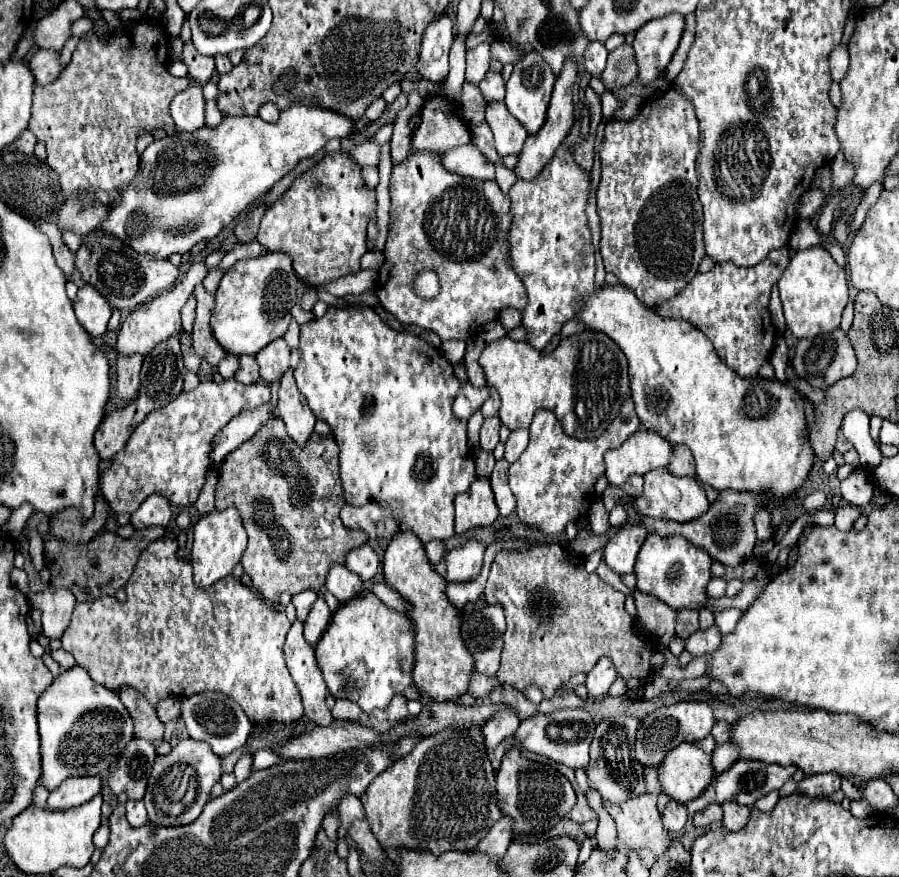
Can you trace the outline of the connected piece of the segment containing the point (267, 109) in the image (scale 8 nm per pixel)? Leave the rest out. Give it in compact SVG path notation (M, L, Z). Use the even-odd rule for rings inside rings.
M266 103L266 105L260 109L260 117L262 117L264 121L268 121L268 123L276 123L276 121L278 121L278 115L280 115L280 111L278 111L278 107L276 107L274 103Z

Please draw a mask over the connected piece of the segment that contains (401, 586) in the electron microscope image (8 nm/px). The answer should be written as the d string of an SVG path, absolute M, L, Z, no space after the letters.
M400 531L390 541L384 555L384 579L414 605L414 611L408 615L416 629L418 641L414 685L422 691L424 697L432 701L458 699L466 693L470 673L474 671L474 661L460 637L460 613L446 605L446 583L436 571L432 571L424 543L416 539L412 531Z

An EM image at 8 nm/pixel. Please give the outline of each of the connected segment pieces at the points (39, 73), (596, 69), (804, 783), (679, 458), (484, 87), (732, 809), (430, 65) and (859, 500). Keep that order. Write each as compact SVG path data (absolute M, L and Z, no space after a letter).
M40 49L30 57L28 65L34 75L36 85L50 85L56 81L56 77L60 75L60 59L58 57L60 57L60 53L46 51L46 49Z
M590 43L584 51L584 71L592 77L600 77L606 67L606 57L608 49L604 47L604 43Z
M824 773L820 777L806 777L798 783L798 793L810 799L822 799L840 789L840 777L836 773Z
M674 445L674 453L670 457L668 463L668 471L672 475L688 475L694 477L694 461L692 461L692 453L686 445Z
M488 71L478 87L486 101L504 101L504 79L500 73Z
M726 801L726 803L722 805L722 811L724 811L724 821L722 821L722 825L724 825L724 829L730 831L730 833L740 831L740 829L746 825L748 817L750 817L750 809L744 809L744 807L736 805L736 801Z
M442 15L438 21L428 25L422 37L422 49L420 49L420 59L418 59L418 73L432 81L440 83L448 75L448 53L450 45L454 39L454 29L452 21Z
M856 469L850 477L846 477L840 483L842 497L854 507L868 505L872 499L872 489L874 489L874 485L872 485L872 481L864 469Z

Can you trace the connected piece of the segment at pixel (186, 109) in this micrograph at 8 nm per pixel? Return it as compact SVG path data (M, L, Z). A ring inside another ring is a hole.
M190 83L190 87L178 93L170 105L172 119L178 131L196 131L206 125L206 99L200 83Z

